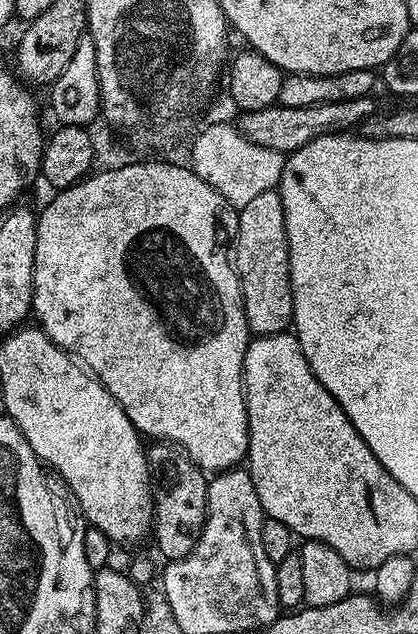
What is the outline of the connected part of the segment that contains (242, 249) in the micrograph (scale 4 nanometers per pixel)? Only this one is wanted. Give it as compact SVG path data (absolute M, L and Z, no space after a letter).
M280 191L258 194L237 214L237 233L231 245L233 268L241 283L241 297L250 333L254 337L290 331L293 295L289 273L289 247Z

